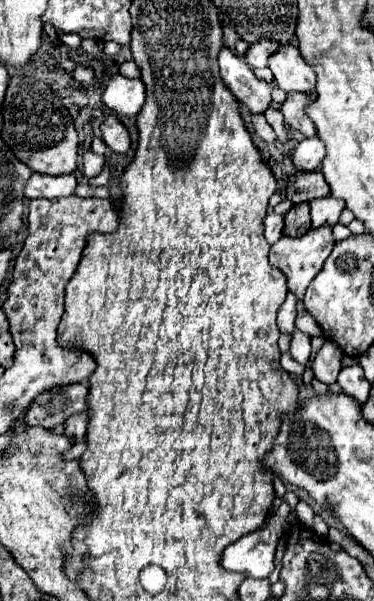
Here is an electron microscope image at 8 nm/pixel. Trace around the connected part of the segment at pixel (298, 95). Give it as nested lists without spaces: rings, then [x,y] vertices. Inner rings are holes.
[[[292,92],[286,96],[286,100],[280,104],[280,112],[284,116],[284,120],[300,130],[304,136],[314,136],[316,128],[314,122],[306,116],[304,108],[314,100],[314,92]]]

